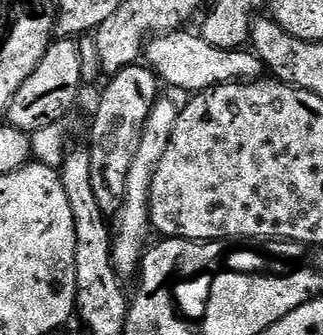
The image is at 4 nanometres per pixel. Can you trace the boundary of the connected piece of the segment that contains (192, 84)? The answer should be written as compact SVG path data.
M189 29L174 30L171 34L159 34L146 43L144 62L163 83L189 92L209 92L215 86L227 86L230 82L253 82L261 79L264 67L260 59L249 49L221 50L212 48L201 33L189 34Z

